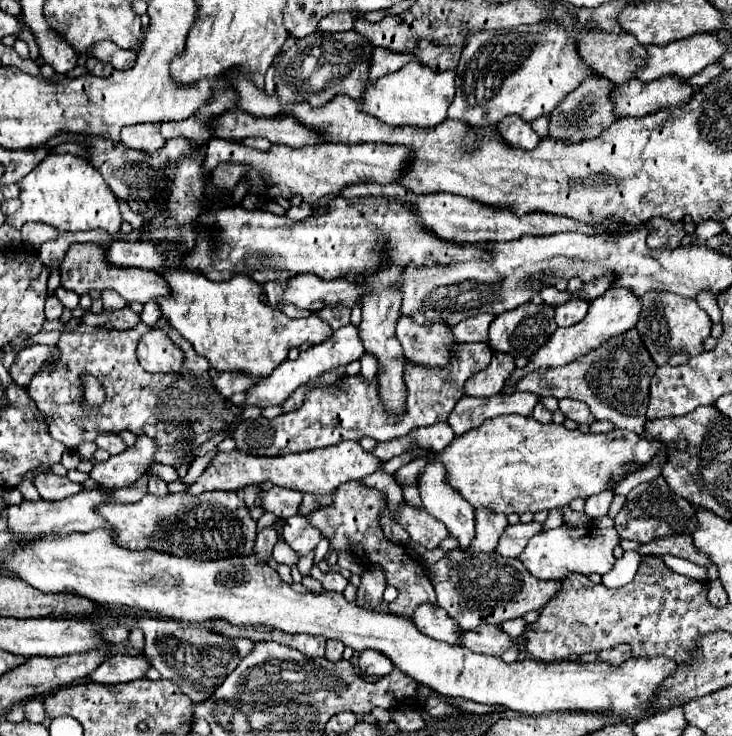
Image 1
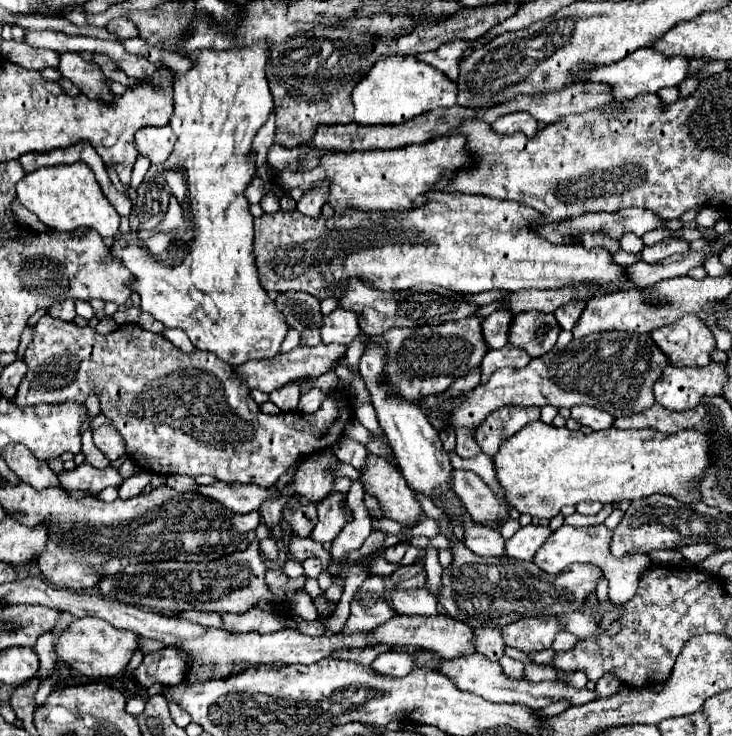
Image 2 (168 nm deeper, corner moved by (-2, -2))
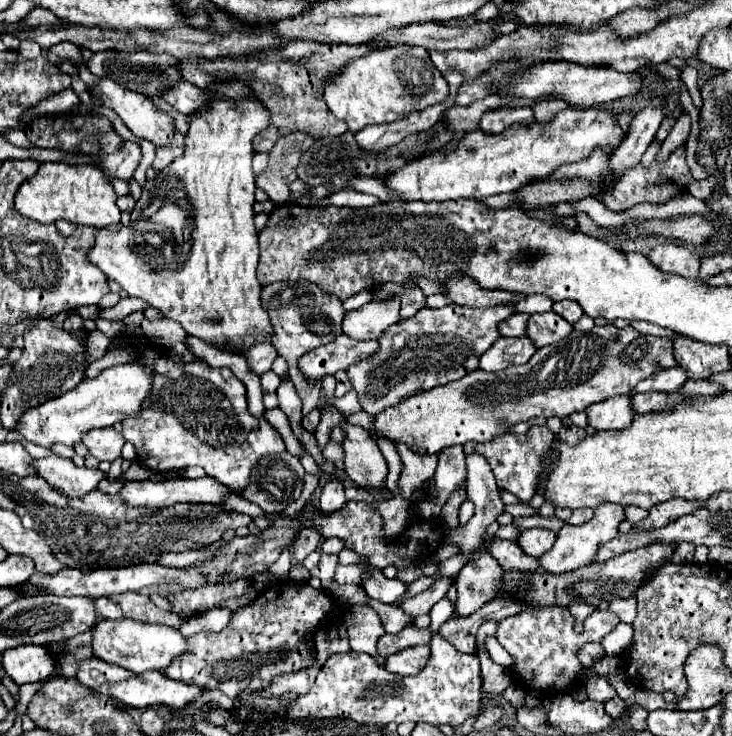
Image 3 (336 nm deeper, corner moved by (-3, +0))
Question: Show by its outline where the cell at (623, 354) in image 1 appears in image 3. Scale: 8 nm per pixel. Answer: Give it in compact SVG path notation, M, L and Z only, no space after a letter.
M612 324L594 326L590 332L572 330L570 336L566 336L558 344L538 348L536 354L526 364L512 366L512 368L506 368L500 372L484 372L478 368L478 370L466 374L458 382L436 386L434 390L420 392L416 396L402 400L402 404L398 404L398 406L384 408L372 420L372 432L374 432L372 436L386 438L392 444L406 444L418 456L436 454L446 446L466 444L470 440L490 442L492 438L510 432L510 428L514 424L526 422L534 416L566 418L574 412L582 412L590 404L608 400L618 394L632 394L632 388L638 380L648 378L654 372L672 368L672 366L676 366L676 360L672 356L672 340L670 338L656 338L656 336L640 334L634 328L616 328Z

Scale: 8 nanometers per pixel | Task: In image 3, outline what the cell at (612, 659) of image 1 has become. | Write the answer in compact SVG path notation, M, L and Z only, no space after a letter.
M616 696L616 698L608 700L604 706L606 706L606 714L608 714L608 716L612 716L612 718L616 720L616 718L620 718L620 716L622 716L622 712L624 712L624 708L626 708L626 702L624 702L622 698L618 698L618 696Z

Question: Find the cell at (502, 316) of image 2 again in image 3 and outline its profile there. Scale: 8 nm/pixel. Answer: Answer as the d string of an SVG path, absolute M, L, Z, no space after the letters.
M512 314L508 320L500 324L500 334L502 336L526 336L526 324L528 324L528 314Z

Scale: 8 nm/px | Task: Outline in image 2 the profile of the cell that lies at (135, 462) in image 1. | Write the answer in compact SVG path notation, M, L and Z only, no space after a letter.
M87 462L77 466L73 472L63 472L59 478L61 478L61 484L65 490L79 488L79 490L91 490L93 494L97 494L109 486L119 488L123 484L121 472L117 468L107 466L107 468L99 470Z

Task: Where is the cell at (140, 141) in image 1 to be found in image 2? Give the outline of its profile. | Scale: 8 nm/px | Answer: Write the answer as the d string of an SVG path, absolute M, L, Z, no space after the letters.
M147 126L135 134L137 152L149 156L151 164L163 164L173 152L173 142L175 142L175 134L169 126L161 126L161 128Z

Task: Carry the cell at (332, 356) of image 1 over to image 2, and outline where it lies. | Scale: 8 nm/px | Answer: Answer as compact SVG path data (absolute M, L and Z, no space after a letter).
M295 380L289 382L285 386L281 386L279 390L273 390L269 394L271 402L281 410L281 412L293 412L297 408L297 398L301 396L301 386L307 384L309 380Z

